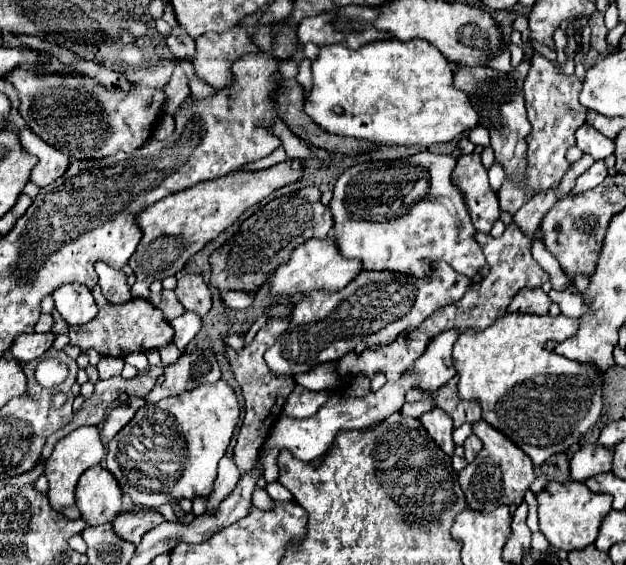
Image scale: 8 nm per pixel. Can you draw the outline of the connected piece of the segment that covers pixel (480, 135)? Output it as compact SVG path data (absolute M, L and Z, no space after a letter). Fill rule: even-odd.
M477 125L477 127L471 131L469 141L471 141L473 145L481 145L481 147L485 147L485 145L489 145L489 133L487 133L481 125Z

